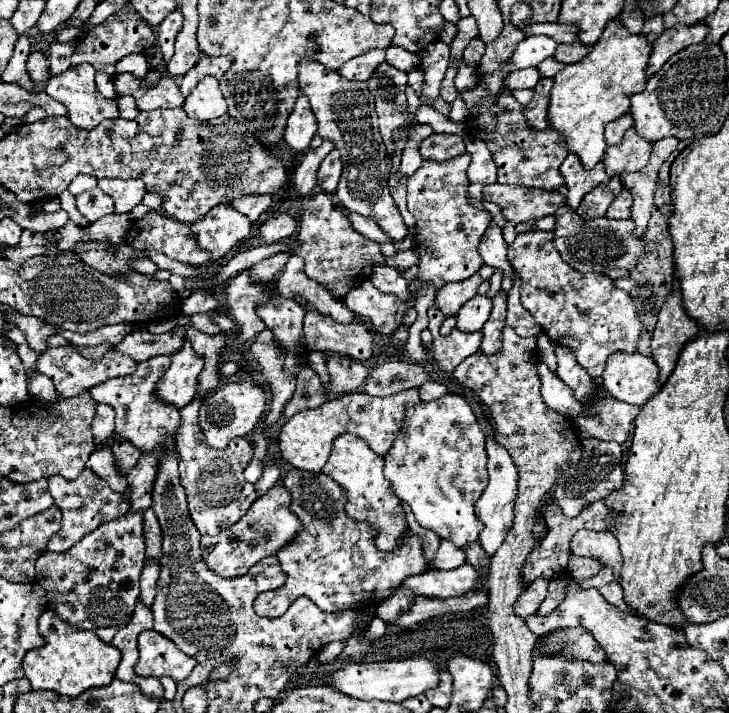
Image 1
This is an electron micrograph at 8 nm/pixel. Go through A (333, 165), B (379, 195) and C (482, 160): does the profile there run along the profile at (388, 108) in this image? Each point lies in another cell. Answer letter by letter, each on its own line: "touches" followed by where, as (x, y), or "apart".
A: apart
B: touches (377, 120)
C: apart

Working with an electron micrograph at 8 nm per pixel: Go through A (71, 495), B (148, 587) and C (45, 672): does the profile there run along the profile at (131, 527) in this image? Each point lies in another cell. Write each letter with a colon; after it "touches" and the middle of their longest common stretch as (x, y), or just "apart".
A: touches (86, 534)
B: touches (139, 580)
C: touches (79, 627)

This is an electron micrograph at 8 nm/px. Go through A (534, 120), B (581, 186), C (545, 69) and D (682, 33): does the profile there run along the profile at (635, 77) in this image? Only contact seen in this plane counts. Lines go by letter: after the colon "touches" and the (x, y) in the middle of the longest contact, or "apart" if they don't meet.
A: touches (548, 101)
B: touches (581, 162)
C: touches (560, 70)
D: touches (647, 61)

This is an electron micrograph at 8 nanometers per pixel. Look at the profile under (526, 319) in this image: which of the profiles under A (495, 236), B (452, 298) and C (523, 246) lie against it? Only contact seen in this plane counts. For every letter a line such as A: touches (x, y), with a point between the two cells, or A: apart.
A: touches (512, 286)
B: apart
C: touches (521, 303)

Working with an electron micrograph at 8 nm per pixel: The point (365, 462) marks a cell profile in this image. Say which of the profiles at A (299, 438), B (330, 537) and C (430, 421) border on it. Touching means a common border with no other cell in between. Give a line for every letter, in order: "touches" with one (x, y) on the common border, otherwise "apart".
A: touches (357, 436)
B: touches (362, 520)
C: touches (389, 480)

